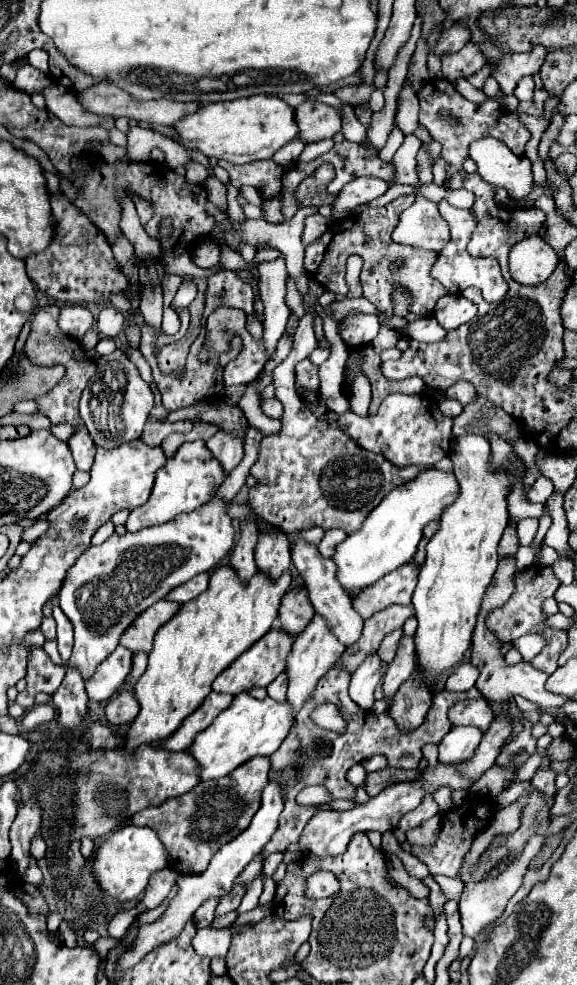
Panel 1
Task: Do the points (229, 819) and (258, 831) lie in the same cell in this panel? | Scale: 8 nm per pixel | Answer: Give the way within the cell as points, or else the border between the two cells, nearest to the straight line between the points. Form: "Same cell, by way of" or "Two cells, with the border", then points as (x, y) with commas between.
Two cells, with the border (214, 856), (214, 853), (217, 853), (218, 849), (223, 847), (223, 844), (230, 842), (249, 827), (250, 821), (260, 808), (263, 791)

